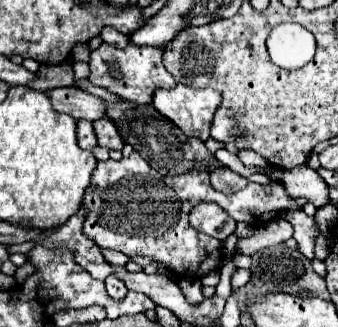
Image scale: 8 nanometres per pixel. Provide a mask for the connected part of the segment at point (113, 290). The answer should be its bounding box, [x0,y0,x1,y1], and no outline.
[104,277,128,299]

